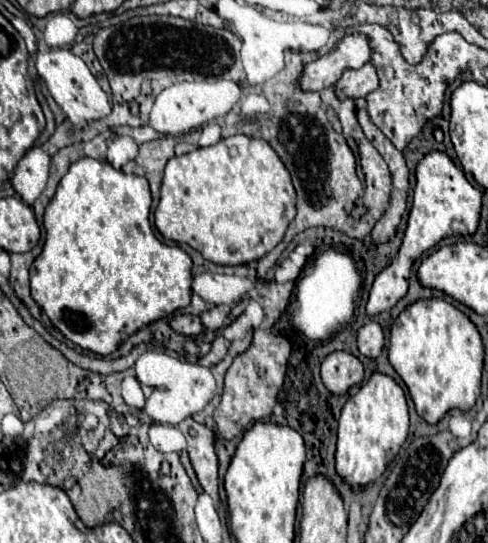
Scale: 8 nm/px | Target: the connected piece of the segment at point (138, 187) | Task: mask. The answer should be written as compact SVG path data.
M83 157L83 159L75 161L75 163L71 163L69 171L65 173L65 177L61 179L61 183L57 187L55 197L51 199L51 203L45 209L47 237L45 237L45 245L43 245L41 255L33 261L35 267L31 265L31 293L33 293L33 299L37 301L37 305L45 311L45 315L53 323L53 327L57 331L61 331L69 341L73 341L75 345L79 345L85 351L91 351L91 353L107 357L107 355L115 353L119 349L119 345L125 343L143 325L149 325L151 321L167 317L173 311L183 309L183 307L187 307L191 303L191 293L193 293L191 291L191 281L193 281L191 267L193 267L193 261L177 245L165 245L153 235L153 229L151 229L151 223L149 223L149 211L151 211L151 191L149 191L149 185L147 185L145 177L127 175L123 171L113 169L107 161L95 161L95 159L89 159L89 157Z

